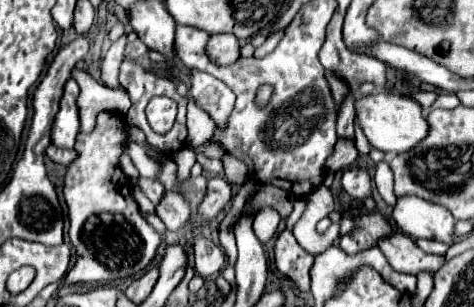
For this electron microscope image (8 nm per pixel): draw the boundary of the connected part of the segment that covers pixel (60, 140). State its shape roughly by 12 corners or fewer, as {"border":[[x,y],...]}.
{"border":[[65,84],[51,144],[73,148],[79,134],[79,86]]}

